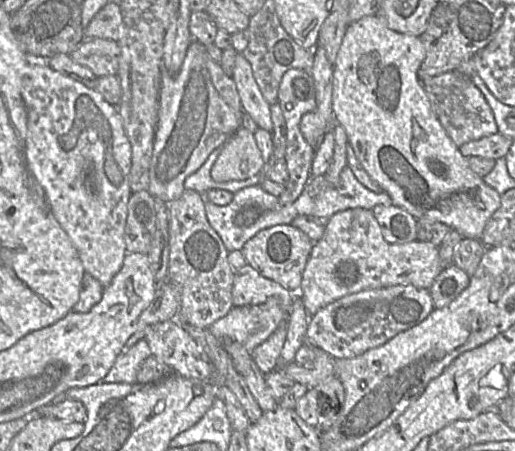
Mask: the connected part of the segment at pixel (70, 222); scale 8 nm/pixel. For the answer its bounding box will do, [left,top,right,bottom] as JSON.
[22,63,132,288]

